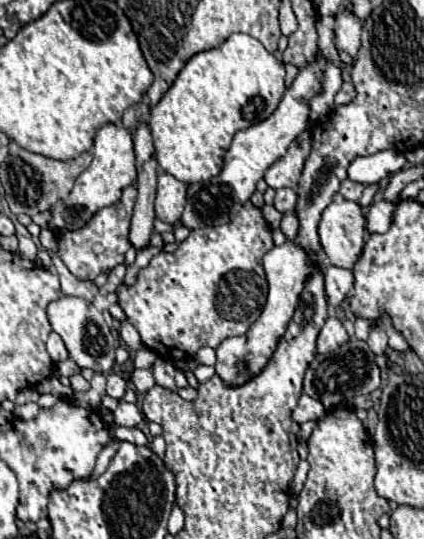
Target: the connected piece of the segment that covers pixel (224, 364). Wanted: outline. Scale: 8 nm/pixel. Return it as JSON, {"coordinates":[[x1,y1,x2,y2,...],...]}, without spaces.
{"coordinates":[[286,213,280,225,282,233,288,237,288,241,280,247,270,249,264,255,264,271,266,271,266,279,268,279,268,299,266,305,260,313,260,319,256,319,256,323,252,323,252,327,248,329,248,333,238,339,236,337,236,345,238,341,242,341,242,349,234,349,234,343,230,345,230,339,226,339,226,345,222,343,220,349,216,349,216,375,228,385,228,387,240,387,244,383,248,383,248,379,254,379,256,375,260,375,260,371,268,365,268,359,272,357,272,353,276,351,276,343,282,339,294,309,298,305,298,297,304,289,306,279,312,273,312,267,308,265,308,255,304,249,300,249,294,243,294,237,298,233,298,219,294,213]]}

